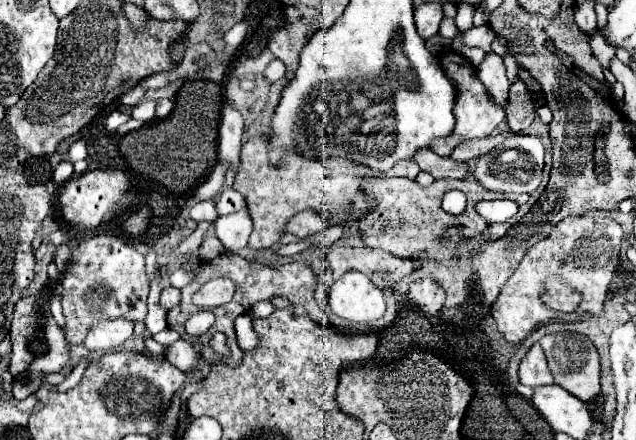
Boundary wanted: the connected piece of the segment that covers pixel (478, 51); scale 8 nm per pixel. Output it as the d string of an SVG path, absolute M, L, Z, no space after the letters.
M464 46L458 52L463 55L474 68L478 68L478 66L482 64L482 60L486 58L486 52L484 52L482 48L468 48L468 46Z

